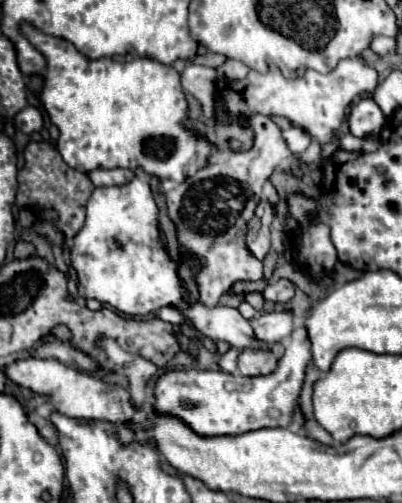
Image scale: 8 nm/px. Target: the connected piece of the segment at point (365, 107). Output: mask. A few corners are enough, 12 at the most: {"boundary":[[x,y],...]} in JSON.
{"boundary":[[360,99],[350,113],[350,133],[376,135],[386,115],[374,99]]}

